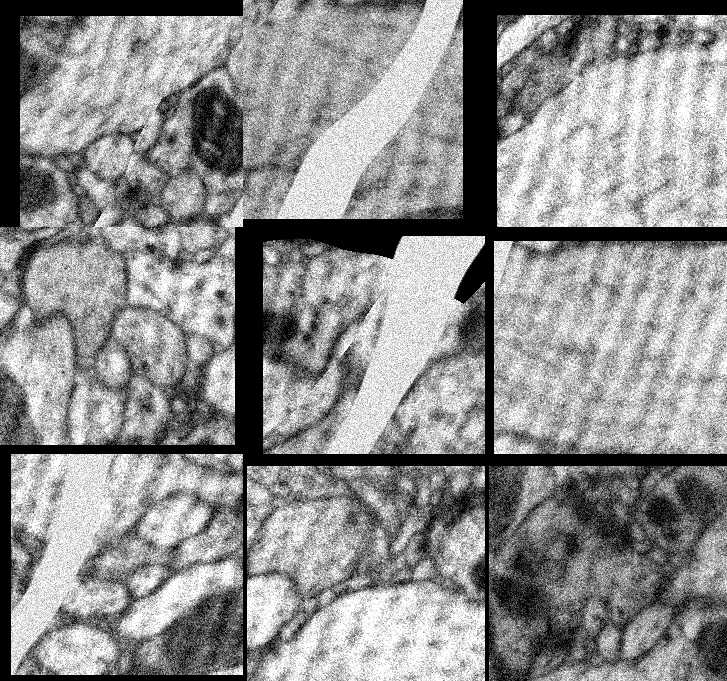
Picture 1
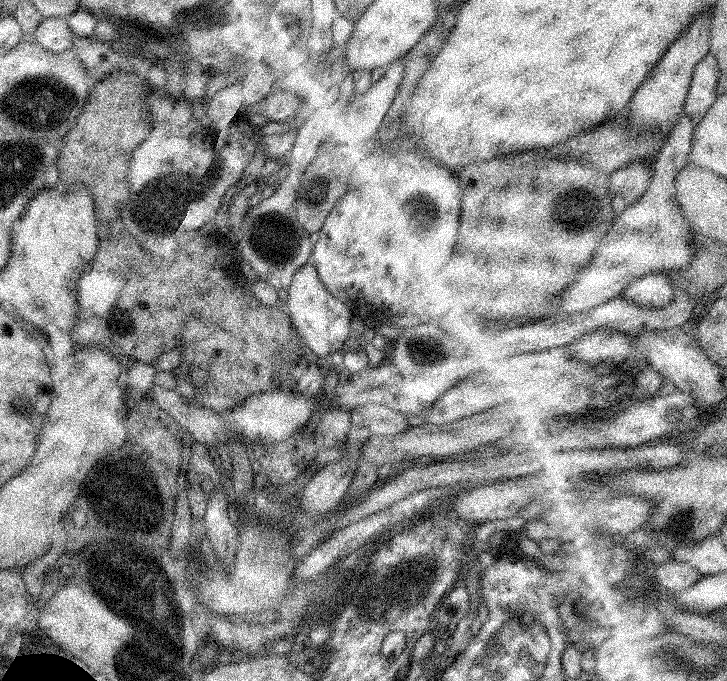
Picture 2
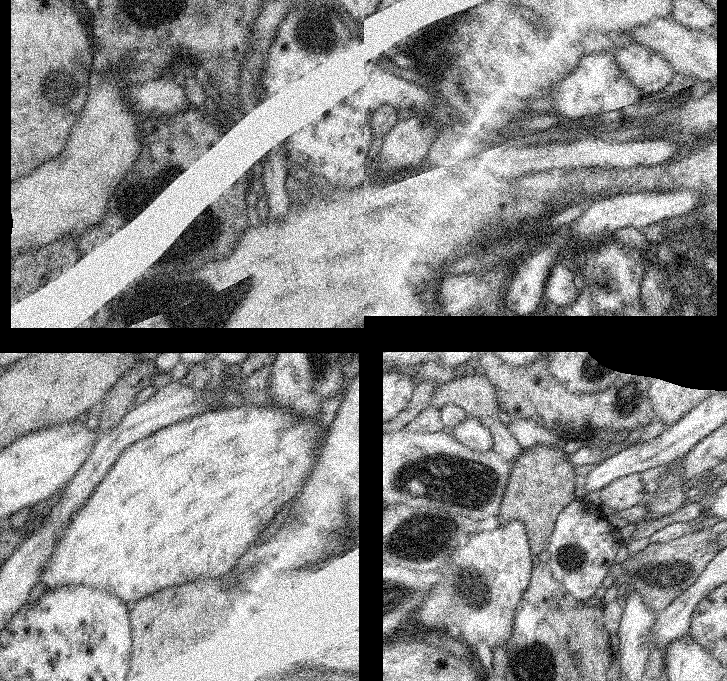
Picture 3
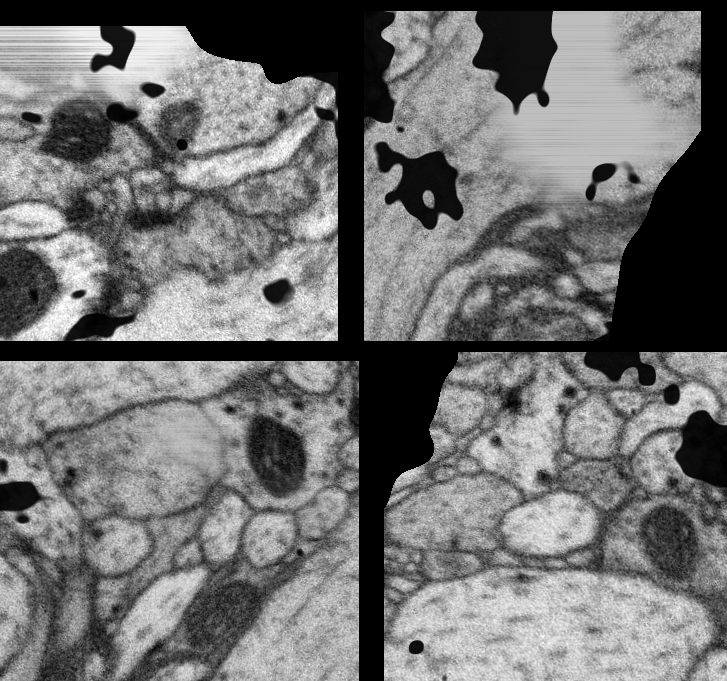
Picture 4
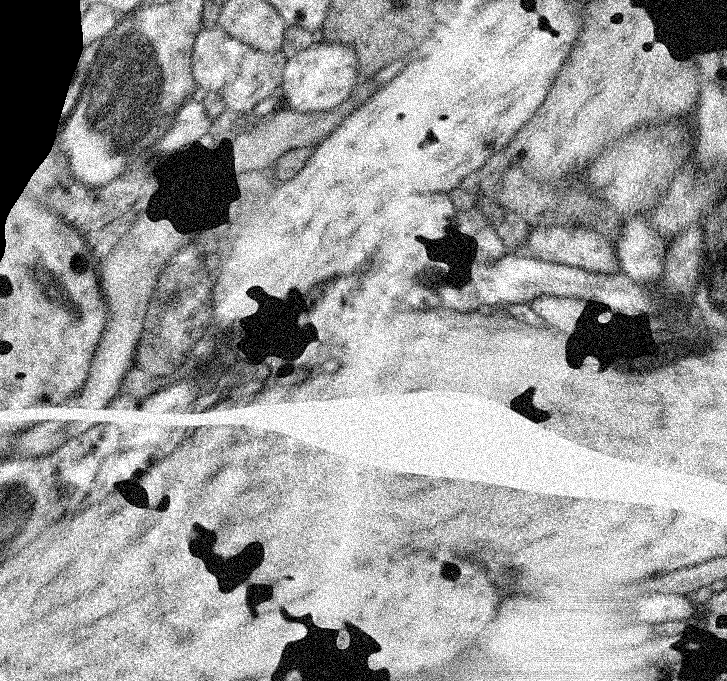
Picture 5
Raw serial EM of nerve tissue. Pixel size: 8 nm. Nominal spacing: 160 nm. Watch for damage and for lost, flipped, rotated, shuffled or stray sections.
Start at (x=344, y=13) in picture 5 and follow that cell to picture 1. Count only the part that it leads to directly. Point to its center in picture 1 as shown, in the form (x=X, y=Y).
(x=315, y=543)

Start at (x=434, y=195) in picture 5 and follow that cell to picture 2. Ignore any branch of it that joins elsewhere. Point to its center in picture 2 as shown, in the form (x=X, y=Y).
(x=323, y=323)

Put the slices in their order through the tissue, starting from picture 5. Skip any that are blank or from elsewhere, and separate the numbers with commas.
5, 1, 4, 3, 2

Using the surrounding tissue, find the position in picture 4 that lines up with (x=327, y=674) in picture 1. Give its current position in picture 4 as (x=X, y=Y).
(x=589, y=607)

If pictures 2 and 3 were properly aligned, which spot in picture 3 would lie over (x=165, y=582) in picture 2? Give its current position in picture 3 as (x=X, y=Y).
(x=260, y=293)

